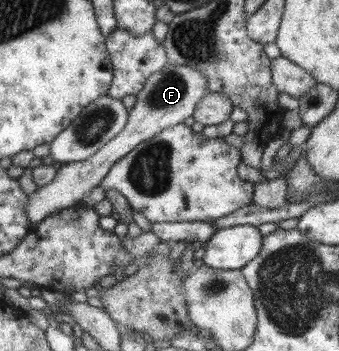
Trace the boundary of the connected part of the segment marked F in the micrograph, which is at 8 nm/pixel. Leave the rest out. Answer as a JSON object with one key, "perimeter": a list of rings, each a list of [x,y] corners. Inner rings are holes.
{"perimeter":[[[167,65],[147,78],[141,92],[136,95],[137,103],[128,113],[128,123],[126,127],[111,141],[105,143],[99,151],[86,161],[64,164],[56,171],[55,178],[51,183],[42,185],[35,192],[28,194],[29,199],[25,207],[27,219],[31,223],[31,228],[41,223],[51,213],[57,213],[61,209],[69,209],[76,206],[87,197],[91,189],[100,185],[103,178],[113,168],[113,165],[127,156],[135,149],[136,145],[148,141],[162,133],[165,129],[184,124],[185,119],[194,115],[196,106],[207,90],[205,77],[187,65]]]}

